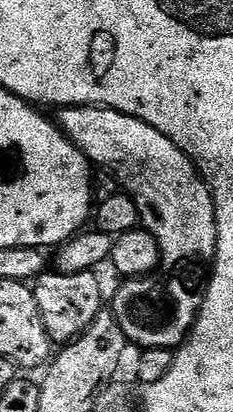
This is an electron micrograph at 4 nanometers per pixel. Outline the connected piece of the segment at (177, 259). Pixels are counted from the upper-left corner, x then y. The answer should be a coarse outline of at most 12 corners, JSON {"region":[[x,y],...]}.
{"region":[[99,105],[64,134],[134,199],[160,268],[110,311],[141,350],[188,340],[216,260],[212,190],[162,131]]}

